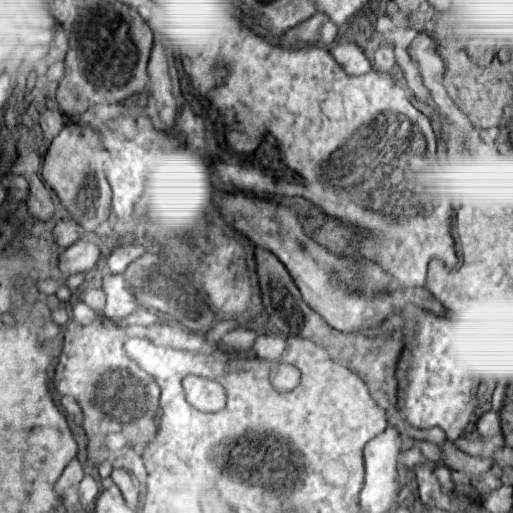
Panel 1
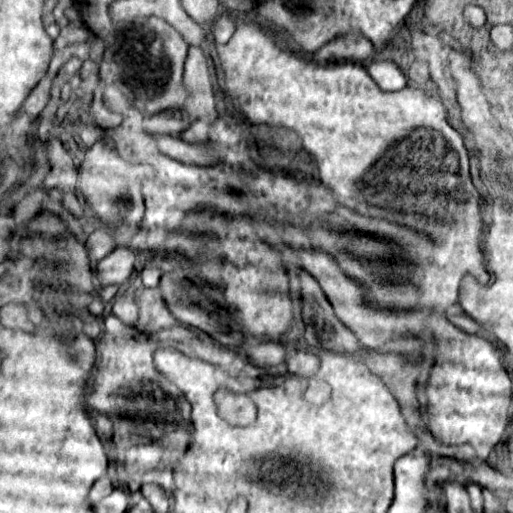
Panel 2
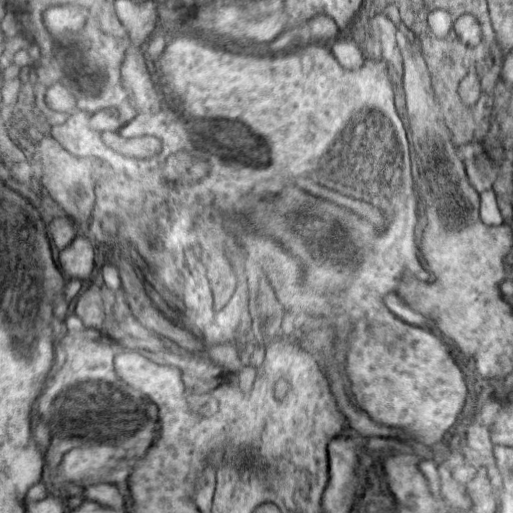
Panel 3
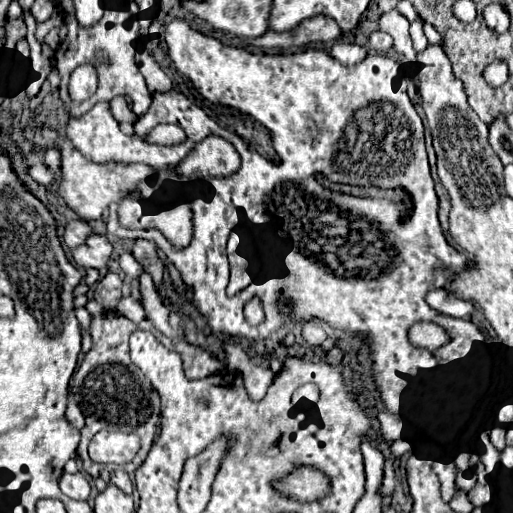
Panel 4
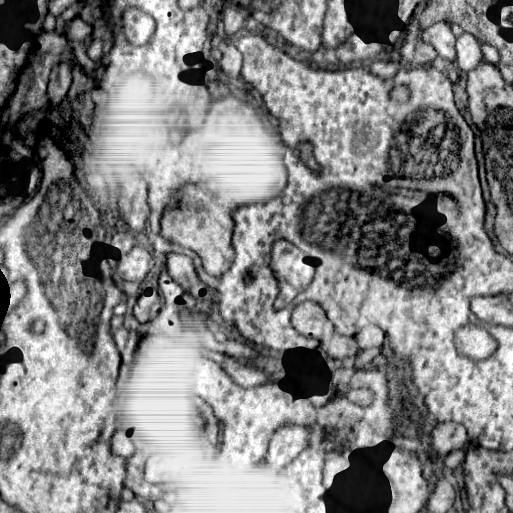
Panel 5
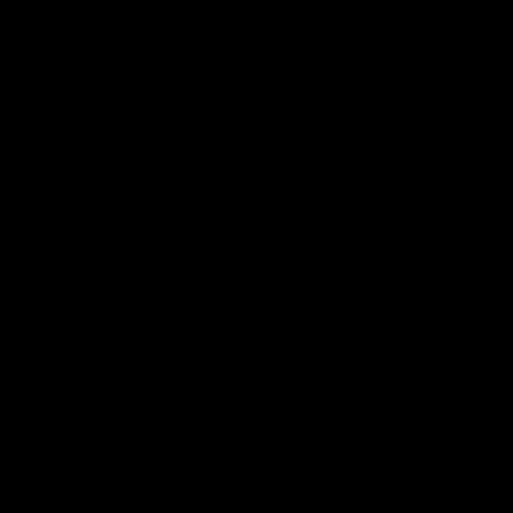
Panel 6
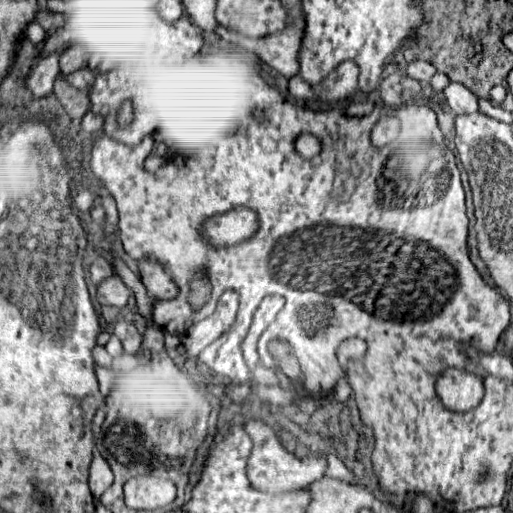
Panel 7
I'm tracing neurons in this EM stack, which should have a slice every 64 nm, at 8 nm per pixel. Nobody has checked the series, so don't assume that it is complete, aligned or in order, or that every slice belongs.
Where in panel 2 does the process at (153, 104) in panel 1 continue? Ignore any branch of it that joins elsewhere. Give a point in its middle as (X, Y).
(202, 102)

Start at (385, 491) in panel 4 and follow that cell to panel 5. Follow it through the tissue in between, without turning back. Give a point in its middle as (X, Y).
(444, 496)

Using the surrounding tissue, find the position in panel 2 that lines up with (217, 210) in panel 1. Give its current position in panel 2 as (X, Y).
(250, 225)

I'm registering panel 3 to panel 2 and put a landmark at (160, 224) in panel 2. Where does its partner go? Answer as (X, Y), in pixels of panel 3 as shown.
(110, 213)

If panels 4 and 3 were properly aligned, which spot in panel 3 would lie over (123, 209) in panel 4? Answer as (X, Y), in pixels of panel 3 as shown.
(102, 212)

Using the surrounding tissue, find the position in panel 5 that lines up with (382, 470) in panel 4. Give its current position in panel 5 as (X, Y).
(440, 477)

